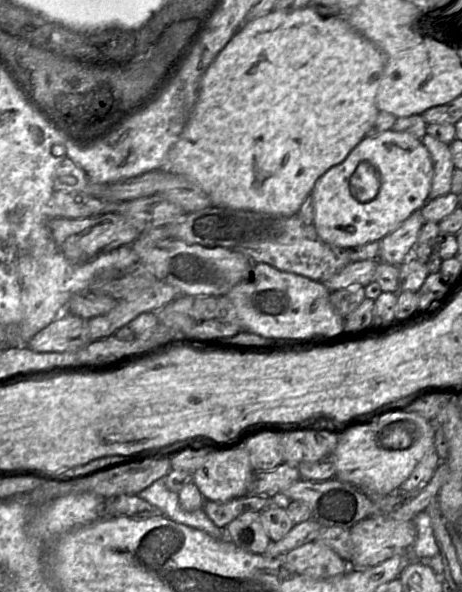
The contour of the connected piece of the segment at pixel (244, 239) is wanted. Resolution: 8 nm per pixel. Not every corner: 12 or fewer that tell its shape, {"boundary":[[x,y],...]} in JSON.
{"boundary":[[210,206],[168,238],[326,282],[350,263],[298,214]]}

